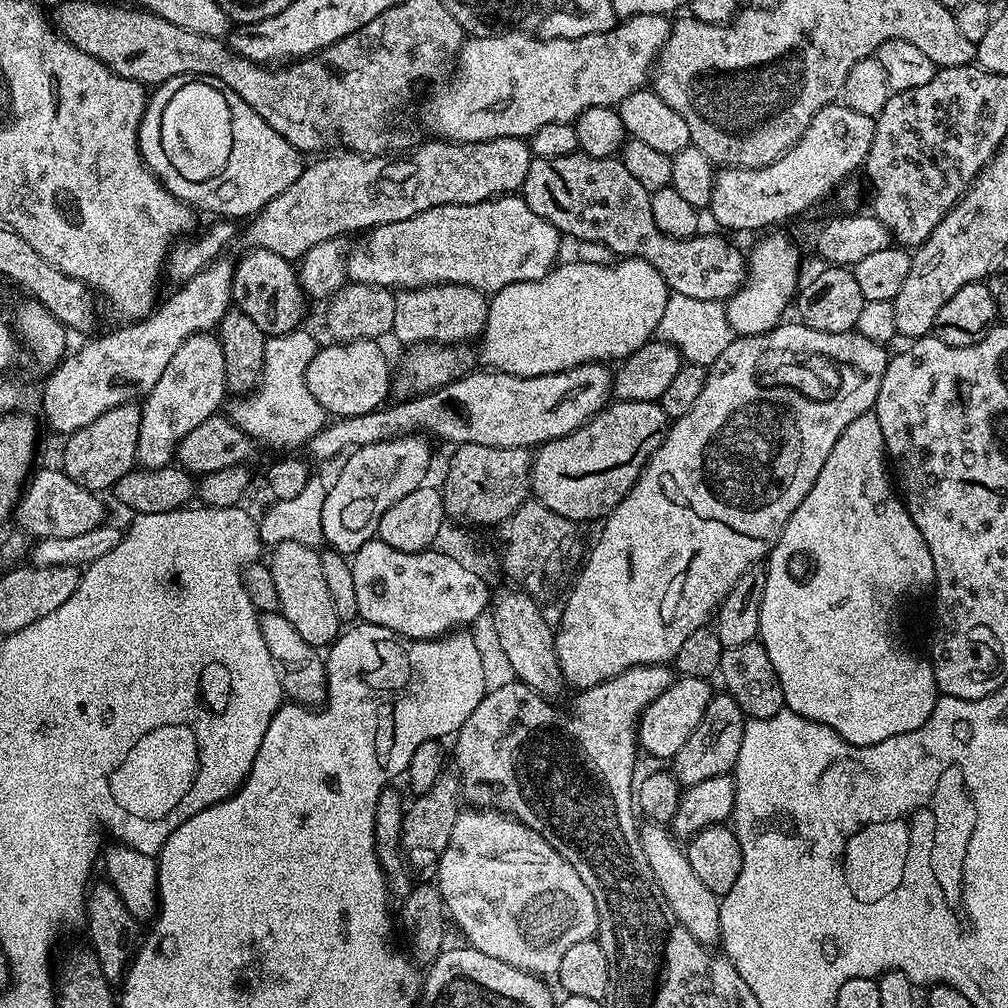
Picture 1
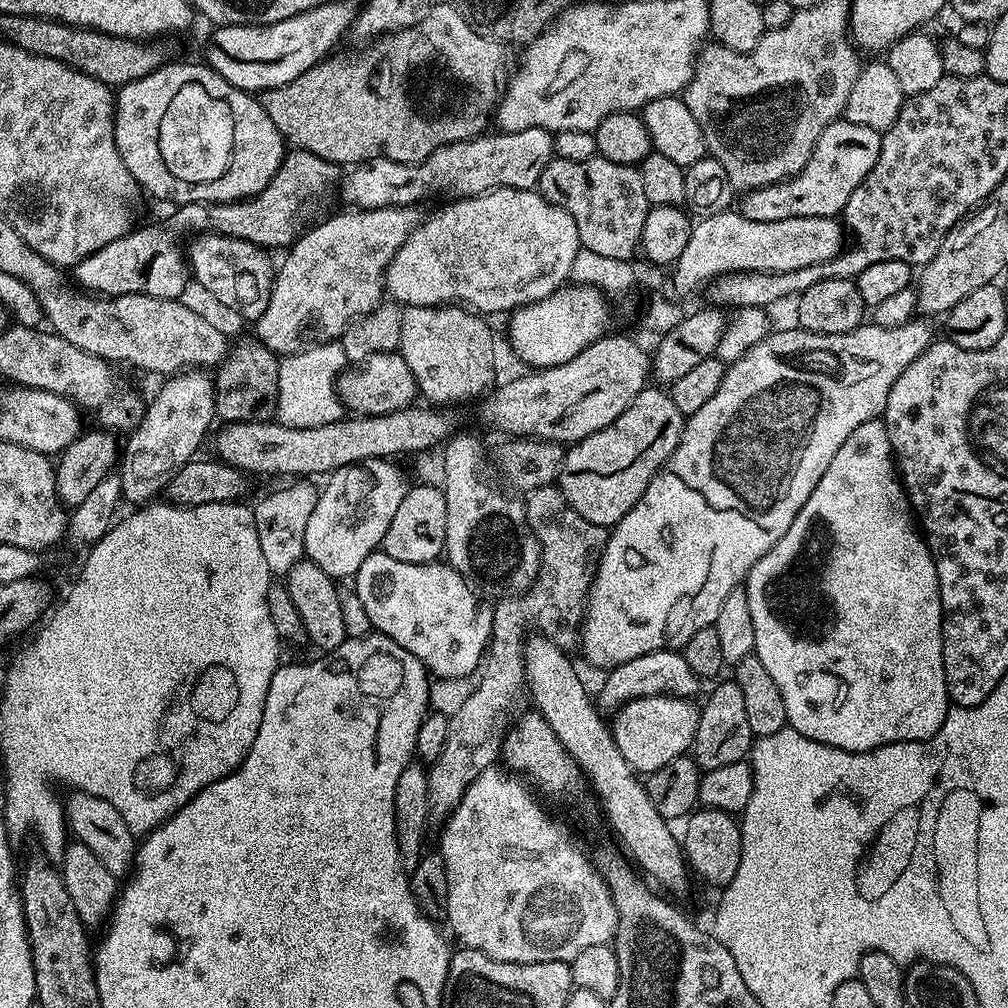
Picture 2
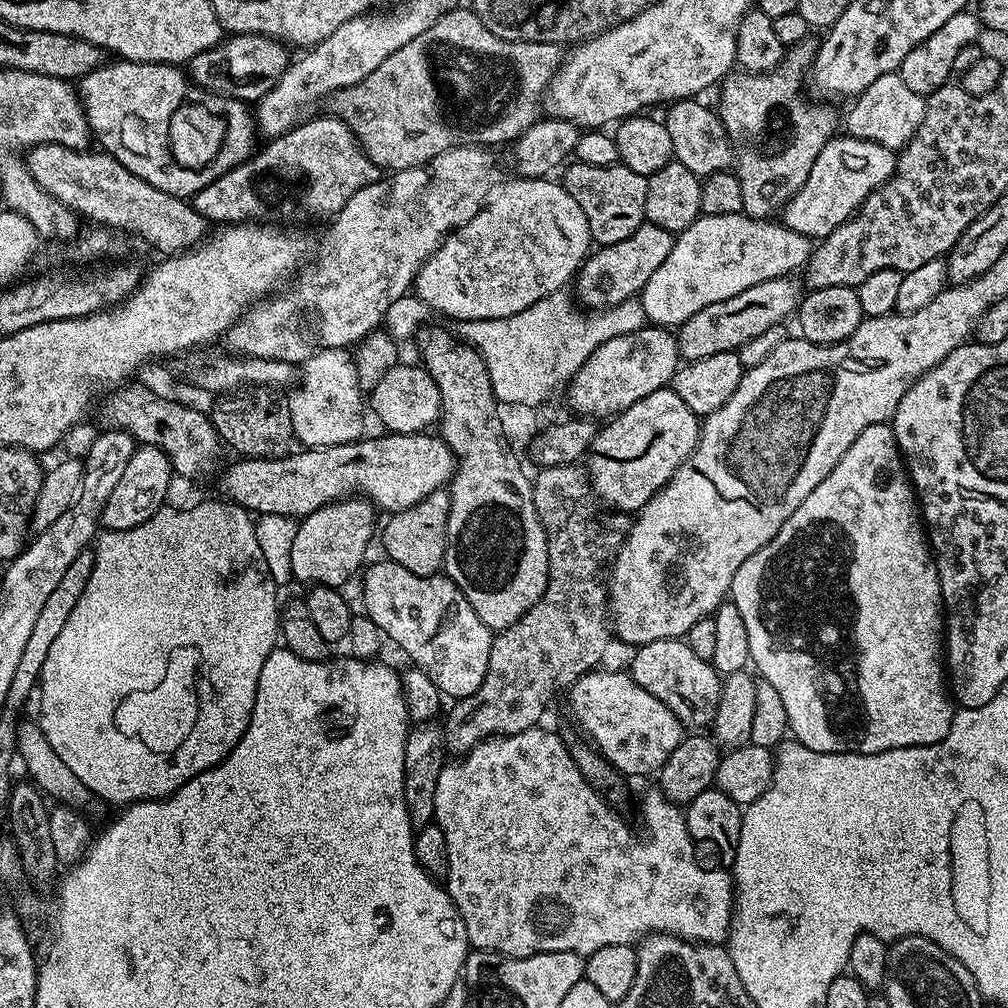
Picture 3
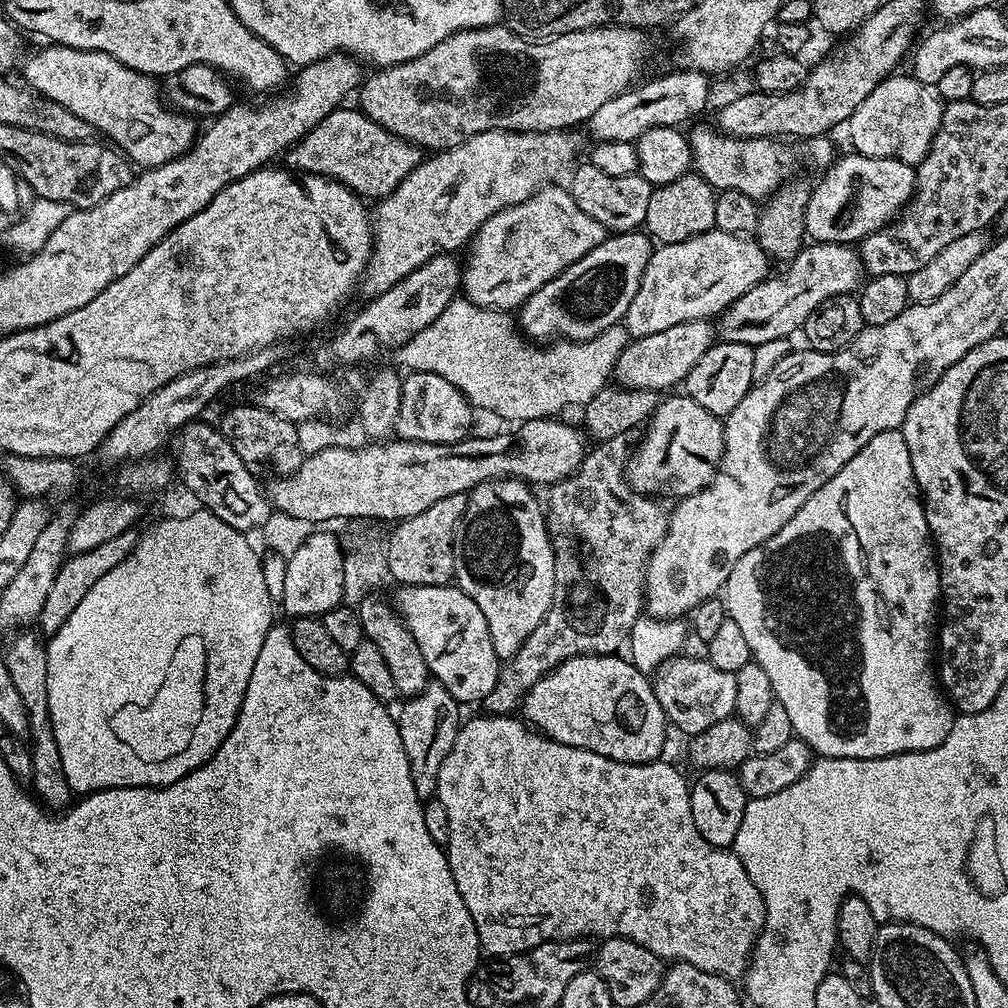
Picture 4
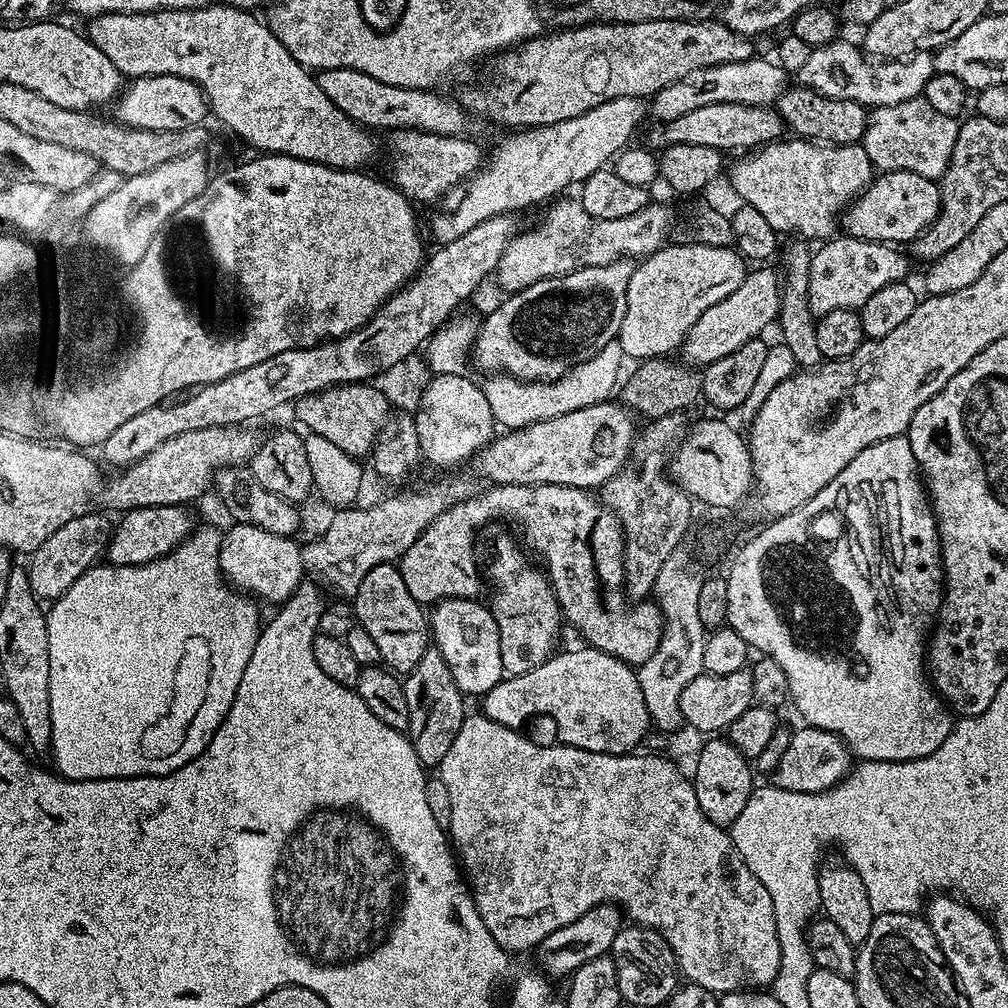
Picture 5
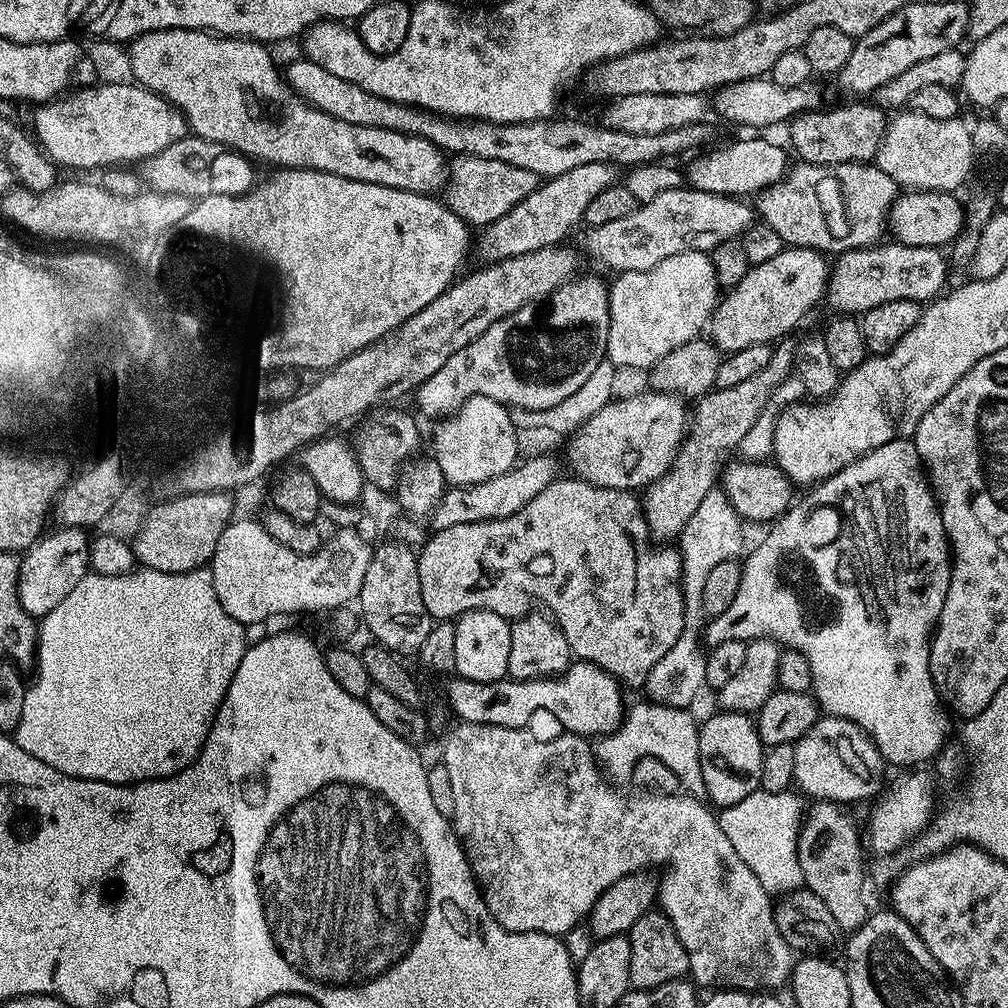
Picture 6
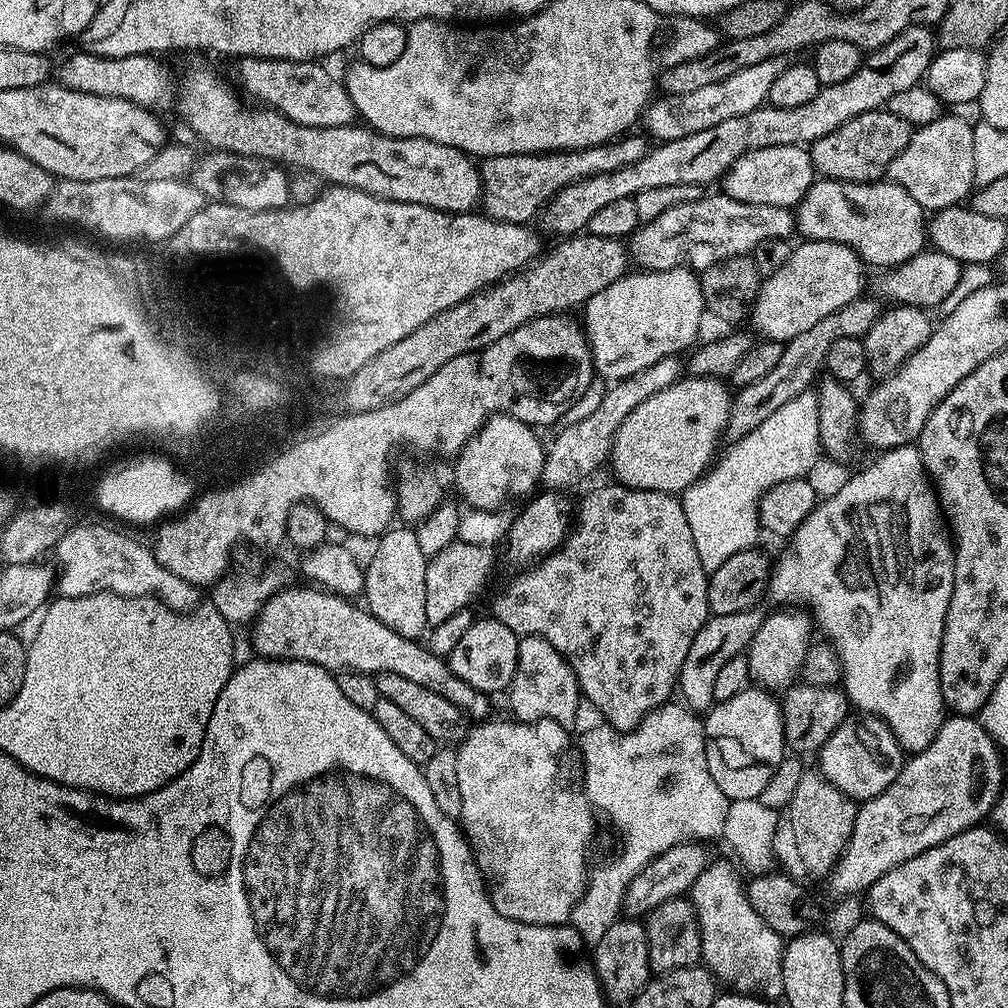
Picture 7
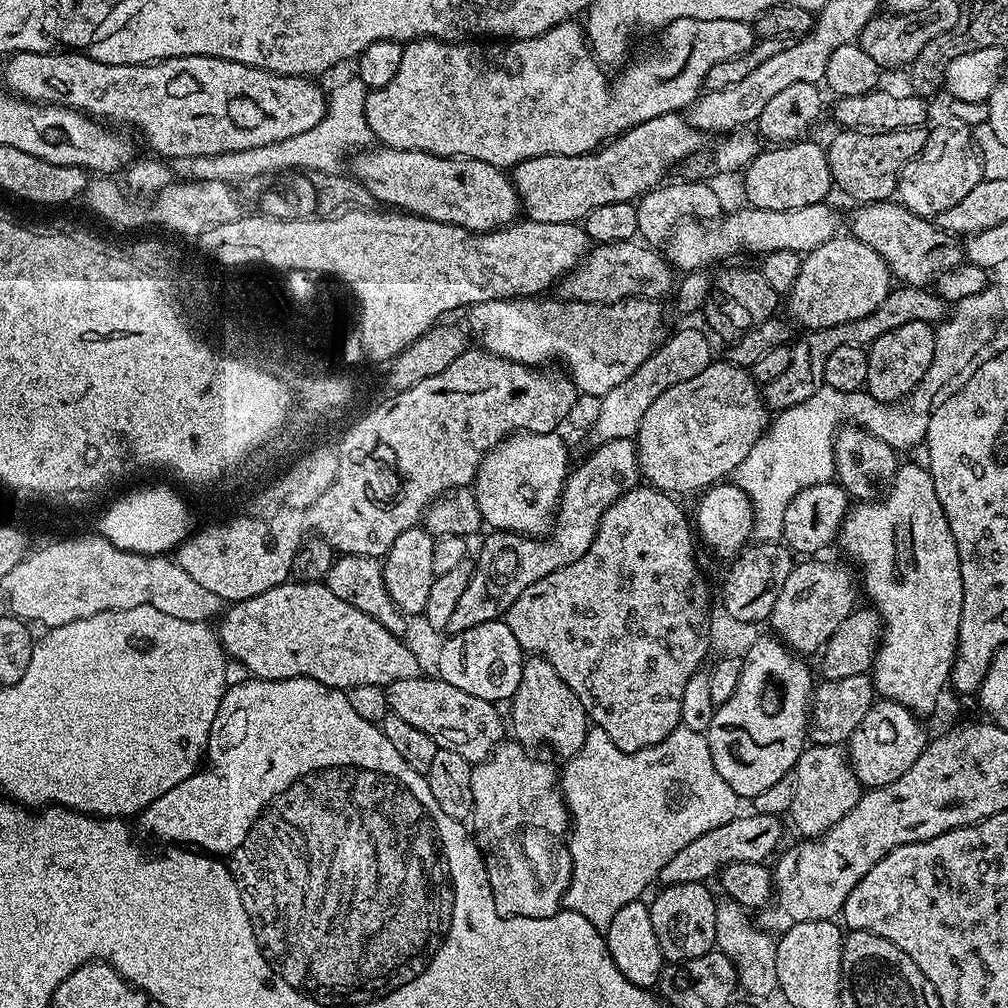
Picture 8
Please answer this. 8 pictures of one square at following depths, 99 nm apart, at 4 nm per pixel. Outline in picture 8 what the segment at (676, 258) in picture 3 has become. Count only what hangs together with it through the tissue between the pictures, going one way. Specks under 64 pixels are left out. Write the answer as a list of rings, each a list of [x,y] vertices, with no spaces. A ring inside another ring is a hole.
[[[521,298],[519,300],[491,300],[473,304],[467,309],[467,327],[471,335],[476,336],[479,347],[507,360],[529,366],[544,366],[547,360],[561,360],[568,369],[567,375],[573,384],[585,396],[604,396],[618,382],[626,382],[646,358],[655,352],[661,343],[660,327],[664,316],[660,313],[660,304],[655,300],[619,300],[617,304],[587,304],[577,300],[544,300],[548,298]]]

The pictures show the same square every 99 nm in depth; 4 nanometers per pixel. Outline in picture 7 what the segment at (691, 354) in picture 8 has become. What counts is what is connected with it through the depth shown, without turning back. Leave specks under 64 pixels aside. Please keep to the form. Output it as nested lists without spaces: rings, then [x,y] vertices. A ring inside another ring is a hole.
[[[667,356],[654,362],[654,366],[646,366],[646,370],[638,370],[638,374],[630,378],[615,381],[607,389],[599,407],[595,408],[591,415],[582,422],[561,427],[560,433],[553,438],[552,444],[550,440],[544,454],[543,487],[548,490],[569,490],[568,488],[574,487],[575,484],[582,483],[587,476],[594,475],[603,464],[605,467],[612,450],[612,439],[615,438],[622,422],[626,422],[626,414],[630,414],[634,406],[646,402],[650,394],[658,394],[658,390],[666,390],[666,386],[681,379],[681,376],[681,357]]]

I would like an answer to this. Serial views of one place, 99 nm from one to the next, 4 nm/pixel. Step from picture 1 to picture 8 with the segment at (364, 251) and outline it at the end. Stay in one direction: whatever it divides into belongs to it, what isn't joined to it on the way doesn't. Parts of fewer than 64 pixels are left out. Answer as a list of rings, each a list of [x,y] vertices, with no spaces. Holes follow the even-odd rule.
[[[825,202],[814,206],[798,206],[798,210],[762,210],[743,206],[729,216],[724,214],[707,222],[685,220],[668,235],[662,252],[673,269],[684,274],[707,269],[707,264],[726,256],[736,256],[739,252],[763,254],[774,250],[794,250],[807,254],[841,231],[840,220],[830,205]]]

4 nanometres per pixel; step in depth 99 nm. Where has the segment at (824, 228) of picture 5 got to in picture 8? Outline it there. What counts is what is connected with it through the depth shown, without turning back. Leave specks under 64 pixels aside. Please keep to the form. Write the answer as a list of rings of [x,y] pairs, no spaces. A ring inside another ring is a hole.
[[[895,199],[862,204],[852,216],[851,235],[878,253],[893,277],[901,285],[922,288],[931,285],[946,270],[956,268],[965,259],[961,241],[944,232],[927,216],[919,216]]]

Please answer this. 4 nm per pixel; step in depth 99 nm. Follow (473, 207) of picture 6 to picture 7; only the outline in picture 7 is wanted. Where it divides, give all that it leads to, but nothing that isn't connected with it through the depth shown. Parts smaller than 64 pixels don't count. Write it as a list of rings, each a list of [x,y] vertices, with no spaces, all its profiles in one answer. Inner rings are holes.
[[[633,134],[625,135],[623,138],[617,138],[609,140],[606,144],[599,144],[593,148],[578,148],[570,152],[523,152],[522,154],[506,154],[505,156],[489,156],[479,161],[478,167],[480,169],[480,204],[483,211],[487,215],[491,216],[494,220],[501,220],[502,222],[510,222],[511,224],[528,224],[535,221],[540,215],[540,209],[545,208],[553,198],[566,186],[570,186],[574,182],[579,180],[585,180],[591,176],[597,176],[598,174],[610,174],[614,170],[622,170],[622,166],[630,166],[632,162],[638,162],[640,158],[648,153],[650,147],[650,140],[647,135],[641,134],[641,136],[632,136]]]

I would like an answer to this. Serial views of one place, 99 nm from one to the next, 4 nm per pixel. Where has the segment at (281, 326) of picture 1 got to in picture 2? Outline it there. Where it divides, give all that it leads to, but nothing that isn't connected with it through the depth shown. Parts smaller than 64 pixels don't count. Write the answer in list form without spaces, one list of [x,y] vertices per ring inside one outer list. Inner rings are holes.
[[[217,232],[197,235],[192,242],[192,245],[187,245],[186,259],[195,283],[197,280],[222,307],[233,308],[238,315],[245,316],[248,322],[255,322],[270,302],[274,279],[274,260],[272,264],[268,257],[271,255],[254,242]]]

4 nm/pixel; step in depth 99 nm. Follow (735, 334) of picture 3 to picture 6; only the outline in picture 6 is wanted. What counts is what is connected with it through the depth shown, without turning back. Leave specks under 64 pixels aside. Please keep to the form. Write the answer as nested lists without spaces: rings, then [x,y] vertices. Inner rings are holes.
[[[888,243],[839,253],[828,274],[826,304],[840,314],[863,314],[882,302],[928,302],[945,291],[950,264],[941,249]]]

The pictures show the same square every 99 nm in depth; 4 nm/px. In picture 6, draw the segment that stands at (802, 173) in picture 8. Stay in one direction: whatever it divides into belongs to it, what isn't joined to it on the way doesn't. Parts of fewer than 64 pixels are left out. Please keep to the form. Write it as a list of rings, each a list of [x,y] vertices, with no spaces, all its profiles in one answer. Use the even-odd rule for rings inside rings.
[[[736,140],[725,148],[713,147],[709,156],[686,168],[689,185],[703,192],[729,198],[752,198],[772,184],[776,184],[790,167],[789,153],[772,140]],[[788,155],[788,156],[787,156]],[[753,195],[753,196],[752,196]],[[752,196],[752,197],[748,197]]]

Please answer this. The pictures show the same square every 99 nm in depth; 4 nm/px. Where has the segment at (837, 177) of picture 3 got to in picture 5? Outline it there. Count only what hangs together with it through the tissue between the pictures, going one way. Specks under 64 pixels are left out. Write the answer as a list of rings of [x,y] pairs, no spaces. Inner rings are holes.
[[[910,170],[880,172],[872,183],[843,209],[842,228],[859,240],[904,246],[923,234],[940,213],[940,185]]]

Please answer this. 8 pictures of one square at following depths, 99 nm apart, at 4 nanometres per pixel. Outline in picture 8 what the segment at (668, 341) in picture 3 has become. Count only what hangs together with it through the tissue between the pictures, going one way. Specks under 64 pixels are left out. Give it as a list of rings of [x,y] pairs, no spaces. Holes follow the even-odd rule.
[[[837,234],[801,259],[798,278],[786,294],[787,315],[804,330],[854,322],[878,310],[893,287],[892,271],[873,248],[854,235]]]

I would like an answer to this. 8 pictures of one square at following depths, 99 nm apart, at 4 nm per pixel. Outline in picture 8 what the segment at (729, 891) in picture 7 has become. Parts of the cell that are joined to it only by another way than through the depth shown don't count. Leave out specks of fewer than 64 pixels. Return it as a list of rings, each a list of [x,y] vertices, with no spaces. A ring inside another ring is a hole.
[[[724,898],[716,905],[715,947],[725,952],[734,962],[736,978],[741,989],[752,996],[768,996],[778,989],[778,962],[776,961],[776,940],[752,920],[740,904]]]

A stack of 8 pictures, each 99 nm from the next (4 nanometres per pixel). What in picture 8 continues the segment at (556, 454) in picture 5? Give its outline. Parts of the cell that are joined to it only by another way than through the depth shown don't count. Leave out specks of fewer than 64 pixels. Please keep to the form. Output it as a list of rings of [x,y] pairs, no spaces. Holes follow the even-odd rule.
[[[727,362],[710,363],[702,374],[694,374],[694,378],[686,378],[686,382],[678,382],[678,386],[670,386],[670,390],[658,394],[646,414],[642,414],[642,422],[634,437],[640,475],[651,487],[662,492],[703,493],[731,477],[750,448],[764,436],[769,423],[770,409],[764,402],[761,385],[753,380],[751,371]]]

